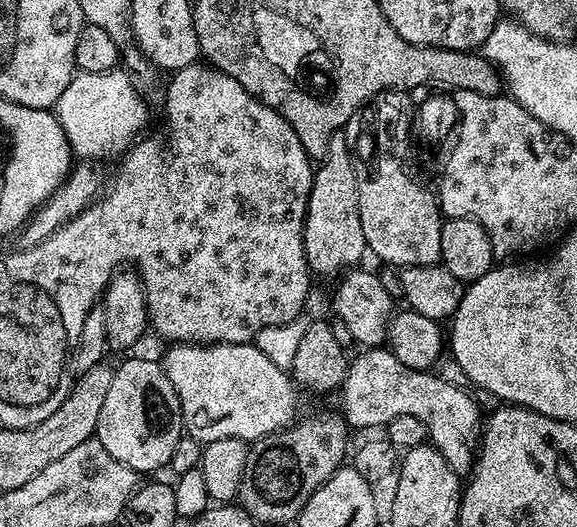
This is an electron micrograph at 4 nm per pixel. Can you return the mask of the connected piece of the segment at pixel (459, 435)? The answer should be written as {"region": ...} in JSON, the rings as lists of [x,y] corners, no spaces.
{"region":[[[384,346],[371,347],[358,350],[358,355],[352,356],[349,364],[349,371],[345,374],[345,379],[341,382],[339,396],[341,395],[340,414],[350,428],[356,427],[377,427],[384,428],[394,417],[404,417],[408,413],[411,417],[423,421],[428,442],[443,453],[447,465],[456,475],[465,477],[473,470],[475,462],[475,452],[479,446],[481,432],[483,430],[483,411],[478,407],[472,394],[464,387],[456,387],[441,378],[440,374],[432,370],[416,371],[403,361],[396,359],[392,351]]]}

